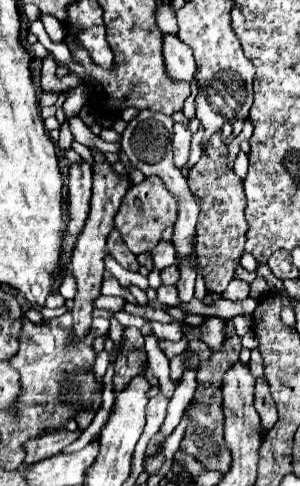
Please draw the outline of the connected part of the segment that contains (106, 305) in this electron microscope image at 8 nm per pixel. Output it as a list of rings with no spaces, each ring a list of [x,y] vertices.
[[[100,296],[98,300],[94,301],[94,308],[112,310],[112,312],[118,312],[122,310],[126,304],[124,298],[116,298],[116,296]]]

